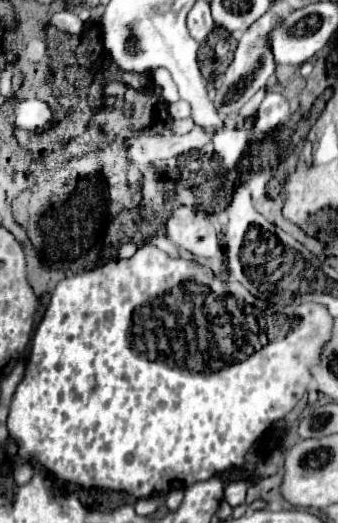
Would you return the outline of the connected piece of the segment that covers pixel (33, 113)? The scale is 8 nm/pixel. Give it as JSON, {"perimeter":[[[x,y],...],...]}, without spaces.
{"perimeter":[[[40,98],[16,102],[16,126],[32,134],[42,134],[54,124],[54,110]]]}

